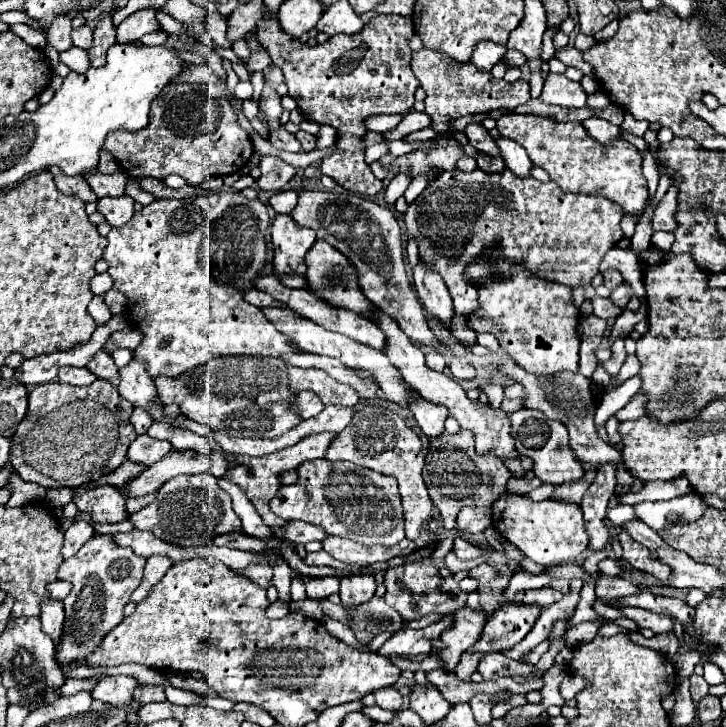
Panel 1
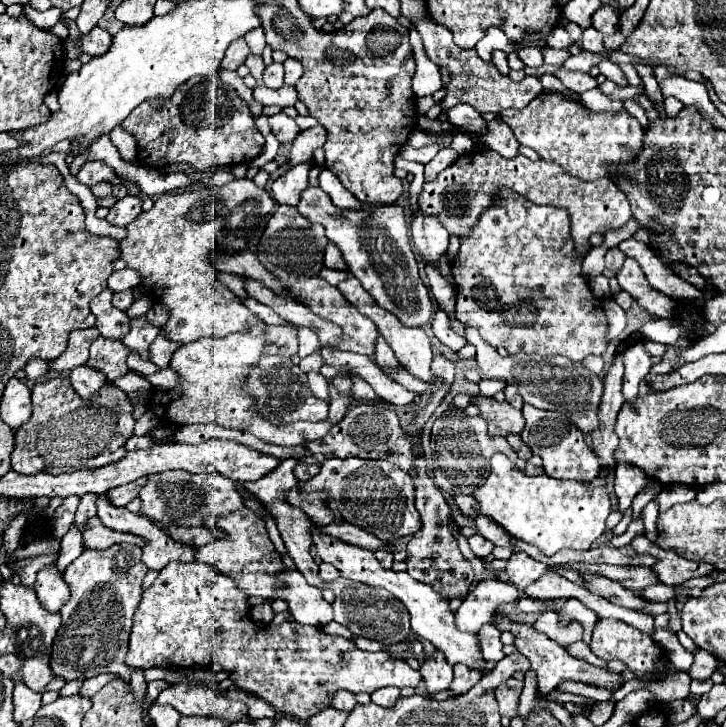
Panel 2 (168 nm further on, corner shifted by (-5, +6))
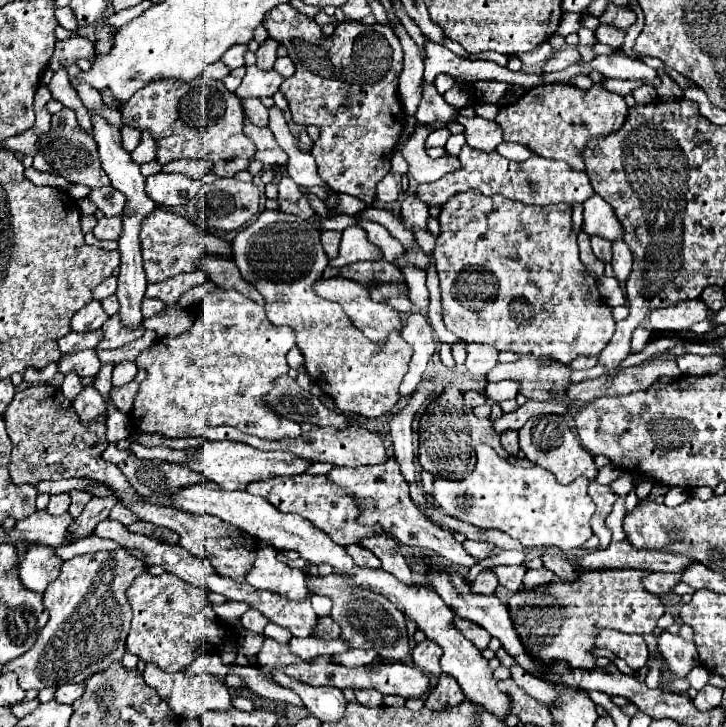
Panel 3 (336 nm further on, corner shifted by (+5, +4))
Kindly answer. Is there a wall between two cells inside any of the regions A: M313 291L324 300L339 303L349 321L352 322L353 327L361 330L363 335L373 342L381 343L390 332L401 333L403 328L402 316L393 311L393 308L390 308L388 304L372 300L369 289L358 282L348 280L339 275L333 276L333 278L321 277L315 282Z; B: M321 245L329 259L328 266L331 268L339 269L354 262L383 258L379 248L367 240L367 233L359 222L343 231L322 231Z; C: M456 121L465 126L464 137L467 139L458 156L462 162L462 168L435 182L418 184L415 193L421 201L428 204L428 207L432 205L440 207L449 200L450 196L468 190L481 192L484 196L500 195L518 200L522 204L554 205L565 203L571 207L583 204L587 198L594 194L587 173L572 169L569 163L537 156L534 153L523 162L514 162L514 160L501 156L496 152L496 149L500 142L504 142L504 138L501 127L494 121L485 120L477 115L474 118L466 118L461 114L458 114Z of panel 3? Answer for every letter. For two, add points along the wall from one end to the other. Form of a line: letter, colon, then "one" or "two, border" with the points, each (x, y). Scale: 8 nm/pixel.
A: one
B: two, border (342, 231), (337, 255), (329, 260)
C: two, border (466, 144), (468, 143), (472, 147), (481, 148), (488, 152), (495, 151)

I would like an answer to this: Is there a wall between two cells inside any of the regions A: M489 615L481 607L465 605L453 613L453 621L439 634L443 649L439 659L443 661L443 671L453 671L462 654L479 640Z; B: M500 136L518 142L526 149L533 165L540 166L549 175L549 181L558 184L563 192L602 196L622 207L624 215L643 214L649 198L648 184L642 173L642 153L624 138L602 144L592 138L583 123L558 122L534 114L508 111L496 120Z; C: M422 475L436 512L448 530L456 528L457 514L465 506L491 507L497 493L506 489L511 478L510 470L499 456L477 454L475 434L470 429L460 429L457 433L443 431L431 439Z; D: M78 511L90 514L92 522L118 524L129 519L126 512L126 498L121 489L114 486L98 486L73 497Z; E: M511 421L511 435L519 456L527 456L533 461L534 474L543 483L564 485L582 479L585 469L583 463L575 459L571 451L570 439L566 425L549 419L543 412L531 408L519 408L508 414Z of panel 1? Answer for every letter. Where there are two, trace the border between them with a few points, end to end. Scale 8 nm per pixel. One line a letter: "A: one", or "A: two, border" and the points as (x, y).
A: one
B: one
C: one
D: one
E: one

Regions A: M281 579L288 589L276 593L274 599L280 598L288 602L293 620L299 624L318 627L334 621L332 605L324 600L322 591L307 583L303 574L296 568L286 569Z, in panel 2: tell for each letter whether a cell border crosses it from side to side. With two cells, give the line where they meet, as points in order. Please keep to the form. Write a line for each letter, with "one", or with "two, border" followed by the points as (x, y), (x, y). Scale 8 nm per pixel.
A: one

